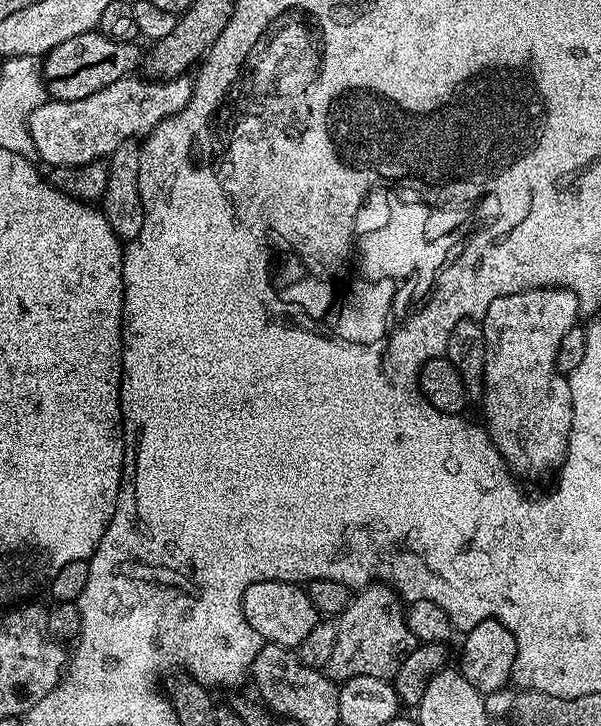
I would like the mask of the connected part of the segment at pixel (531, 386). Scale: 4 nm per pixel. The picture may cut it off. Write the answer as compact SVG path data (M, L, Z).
M553 286L550 288L524 288L514 294L502 294L502 298L494 298L494 302L490 302L486 314L482 317L482 327L486 338L486 362L484 363L484 386L482 389L485 420L483 420L483 423L486 425L486 431L488 437L492 440L492 445L500 451L509 469L521 477L523 477L522 475L544 476L547 472L555 473L564 465L564 459L568 453L568 443L570 442L570 430L572 429L572 403L570 402L568 377L557 370L555 359L558 355L558 346L562 338L565 337L566 332L571 327L578 324L581 316L580 303L576 295L568 288Z

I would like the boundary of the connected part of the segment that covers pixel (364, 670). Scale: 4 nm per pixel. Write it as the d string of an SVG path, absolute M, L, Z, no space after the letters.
M379 582L359 589L353 595L347 610L340 613L335 626L338 642L334 642L334 654L330 654L326 675L337 682L359 676L391 681L398 666L406 662L406 658L418 644L408 625L405 605L396 595L396 589Z

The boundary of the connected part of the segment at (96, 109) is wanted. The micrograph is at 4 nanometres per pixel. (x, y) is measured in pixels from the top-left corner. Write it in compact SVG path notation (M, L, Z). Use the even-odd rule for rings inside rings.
M186 74L178 79L161 81L131 76L104 86L87 98L47 99L34 110L28 123L35 155L52 168L107 159L118 146L147 137L167 117L182 111L192 96L193 83Z

